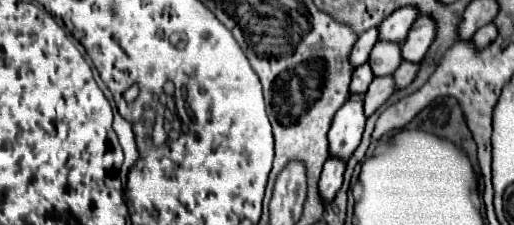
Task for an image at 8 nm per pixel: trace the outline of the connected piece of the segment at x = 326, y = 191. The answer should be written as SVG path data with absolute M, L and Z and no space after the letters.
M327 159L321 179L319 179L319 195L323 203L331 203L335 199L341 183L343 183L343 173L345 173L345 163L339 159Z

